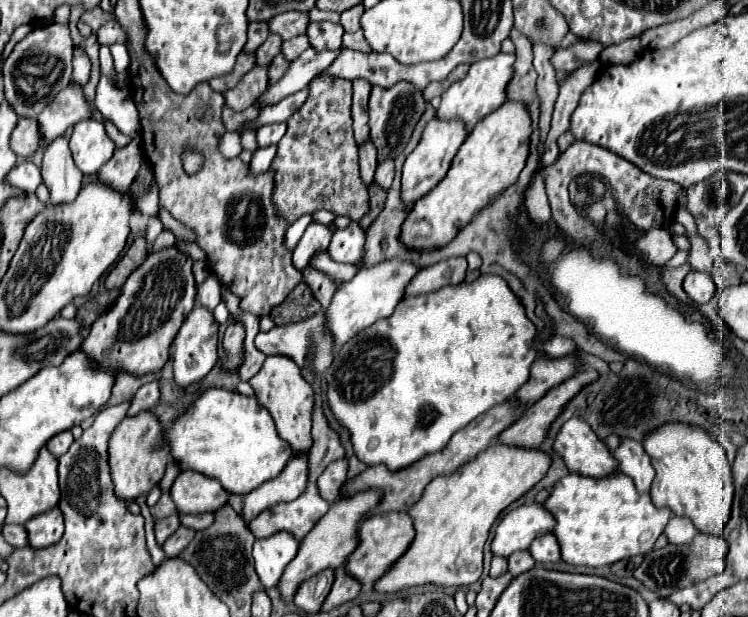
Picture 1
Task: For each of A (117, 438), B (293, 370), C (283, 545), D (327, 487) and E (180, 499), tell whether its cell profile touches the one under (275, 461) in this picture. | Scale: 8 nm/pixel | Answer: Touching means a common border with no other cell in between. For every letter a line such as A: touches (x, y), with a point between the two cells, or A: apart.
A: touches (165, 445)
B: touches (275, 425)
C: apart
D: apart
E: touches (208, 476)

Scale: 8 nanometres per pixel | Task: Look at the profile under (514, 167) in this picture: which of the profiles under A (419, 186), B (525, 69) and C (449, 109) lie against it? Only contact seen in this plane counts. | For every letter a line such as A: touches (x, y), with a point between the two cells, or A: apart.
A: touches (445, 173)
B: touches (517, 100)
C: touches (487, 115)

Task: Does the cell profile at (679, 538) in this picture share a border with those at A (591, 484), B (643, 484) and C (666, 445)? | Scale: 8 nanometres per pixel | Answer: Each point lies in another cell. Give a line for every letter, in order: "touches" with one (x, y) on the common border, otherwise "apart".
A: touches (666, 524)
B: apart
C: touches (689, 520)

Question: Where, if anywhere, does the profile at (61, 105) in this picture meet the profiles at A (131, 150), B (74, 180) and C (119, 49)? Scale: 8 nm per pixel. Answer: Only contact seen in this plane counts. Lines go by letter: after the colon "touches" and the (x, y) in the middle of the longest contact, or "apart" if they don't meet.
A: apart
B: touches (55, 138)
C: apart

